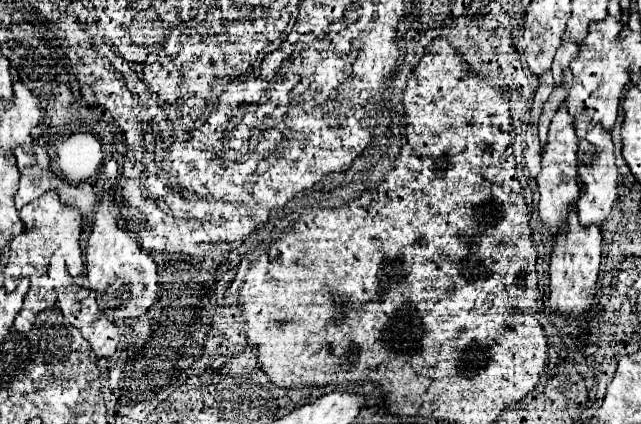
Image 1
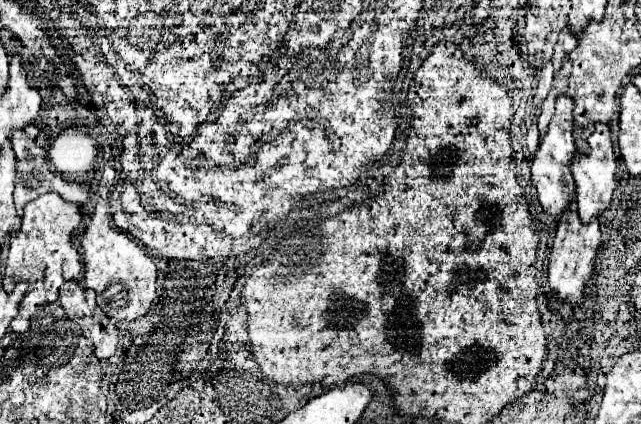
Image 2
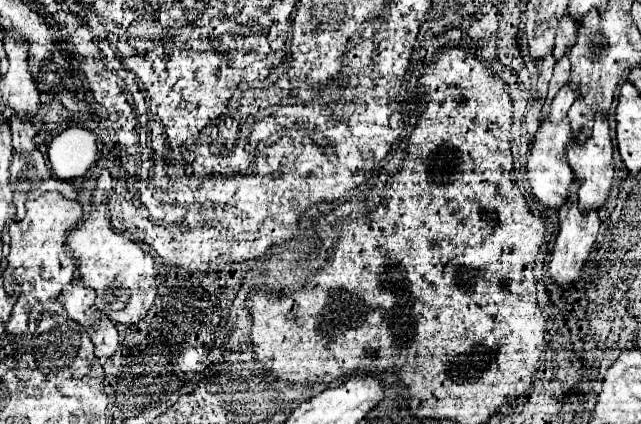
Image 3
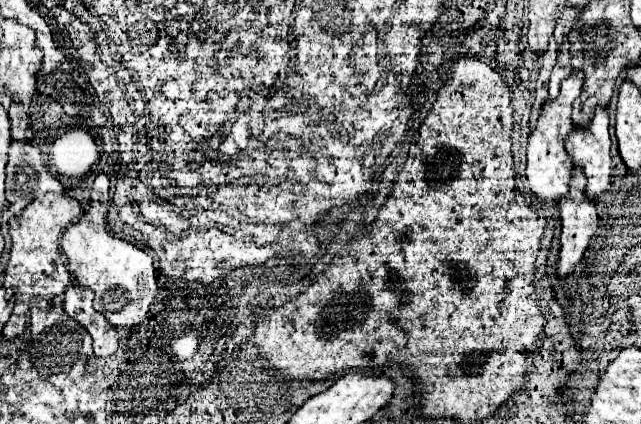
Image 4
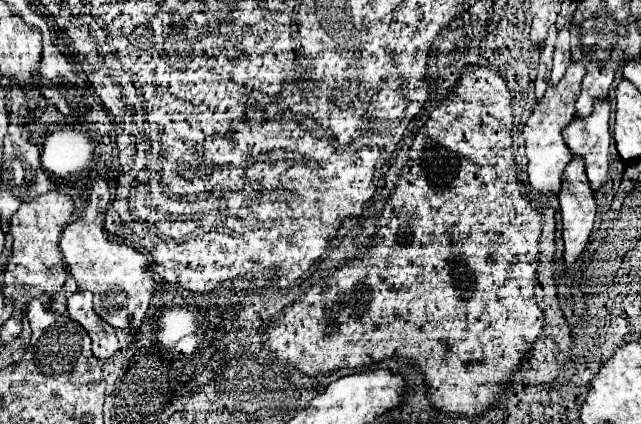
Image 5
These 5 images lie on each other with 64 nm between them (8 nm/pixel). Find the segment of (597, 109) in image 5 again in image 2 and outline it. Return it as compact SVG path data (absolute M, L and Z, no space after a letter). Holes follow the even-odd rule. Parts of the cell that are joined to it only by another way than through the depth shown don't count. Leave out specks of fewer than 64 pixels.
M596 124L594 134L588 138L588 154L580 154L574 152L572 158L572 174L576 180L576 200L578 200L578 214L582 218L582 222L588 222L594 216L600 216L612 200L612 192L616 188L616 158L614 158L614 150L612 150L612 140L610 140L610 128L608 124Z

